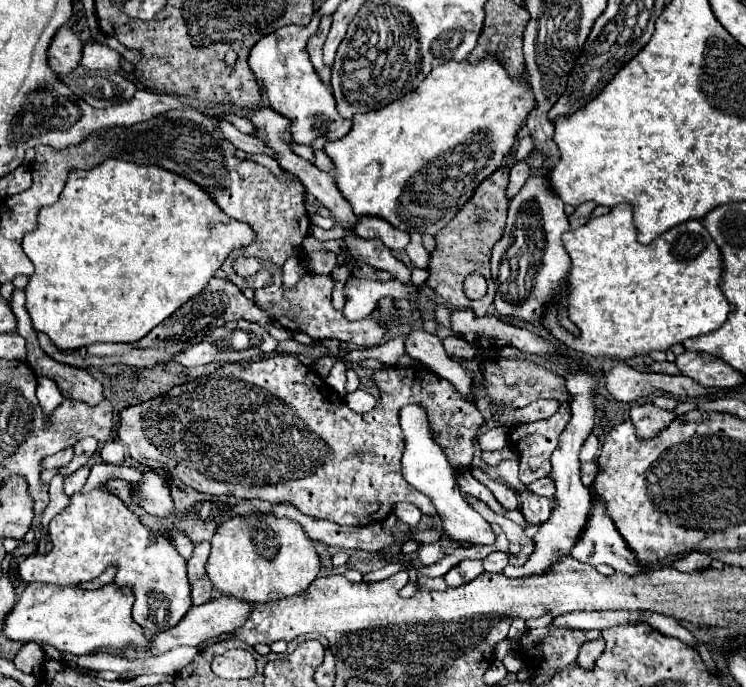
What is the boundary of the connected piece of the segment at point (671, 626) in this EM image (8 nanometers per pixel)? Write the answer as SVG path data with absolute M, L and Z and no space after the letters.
M643 612L643 614L647 616L647 622L649 622L651 626L655 626L655 630L661 630L663 634L675 636L675 638L679 638L681 642L685 642L687 646L695 648L697 640L695 640L695 638L693 638L693 634L691 634L687 628L683 628L675 618L659 616L659 614L655 614L655 612Z

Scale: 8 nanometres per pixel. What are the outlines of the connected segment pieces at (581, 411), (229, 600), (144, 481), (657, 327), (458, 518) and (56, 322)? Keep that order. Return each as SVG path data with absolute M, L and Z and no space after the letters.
M575 372L575 374L569 374L565 378L565 384L567 384L569 394L573 394L575 402L571 402L571 414L573 414L571 422L563 430L561 440L559 440L557 448L551 454L551 466L553 466L551 480L555 482L555 496L553 496L555 504L553 504L549 520L545 524L541 524L537 534L533 536L535 550L529 556L529 560L523 566L511 566L509 564L503 570L503 574L509 576L509 578L547 574L553 564L557 564L561 558L569 556L571 548L575 546L575 540L579 538L579 534L583 532L583 528L587 524L587 516L589 516L589 510L591 510L591 494L581 482L579 450L581 450L583 440L591 434L591 430L595 426L595 404L593 404L593 400L595 400L595 380L589 372Z
M217 596L217 598L211 598L207 604L193 606L187 612L187 616L175 628L171 628L167 632L161 632L161 634L155 634L151 638L151 650L149 652L135 652L133 648L127 648L125 656L129 660L151 658L151 656L159 656L159 654L163 654L163 652L167 652L167 650L171 650L175 646L183 646L183 644L187 644L187 646L201 646L201 642L205 642L205 640L209 640L213 636L219 636L223 632L231 632L231 630L243 626L247 622L247 616L251 614L251 608L253 606L255 604L245 602L245 600L239 600L235 596Z
M143 472L141 480L131 486L131 492L139 498L139 506L145 512L161 518L169 518L173 514L173 500L167 488L167 480L159 472Z
M619 204L609 214L591 218L585 226L563 234L563 244L571 258L567 276L567 318L581 332L553 332L553 300L547 304L541 318L543 328L567 348L593 358L609 356L615 360L631 360L647 356L653 350L669 350L673 344L681 344L687 338L717 330L727 320L729 304L719 292L719 272L723 270L723 262L719 260L717 244L699 220L687 220L673 226L647 246L639 244L635 236L637 230L633 226L629 204Z
M411 404L407 408L403 408L401 412L401 428L405 434L405 452L403 452L403 476L409 480L411 486L415 486L419 492L427 494L439 516L443 522L443 530L451 540L457 542L471 542L477 546L493 546L495 544L495 532L491 530L489 522L485 518L481 518L467 502L465 498L461 498L459 486L457 486L457 476L455 470L451 468L445 452L441 452L439 444L433 442L431 438L431 430L427 428L427 418L423 408L419 408L417 404Z
M115 158L105 160L103 164L99 164L91 170L71 170L59 200L51 206L43 206L37 214L37 228L23 236L23 250L35 266L35 272L29 278L29 284L25 286L25 292L27 292L25 308L31 316L33 328L37 332L47 334L53 340L53 344L65 352L77 350L83 346L91 346L97 342L137 342L143 336L147 336L147 332L151 332L151 328L155 328L167 316L171 316L171 312L181 308L191 296L199 294L207 286L207 280L215 274L215 270L221 268L225 256L233 248L247 246L247 244L251 244L253 238L255 238L255 232L251 232L249 224L229 218L197 184L191 184L191 180L183 180L183 176L163 172L161 168L139 166L139 164L131 164L131 162L123 162L123 160L115 160Z

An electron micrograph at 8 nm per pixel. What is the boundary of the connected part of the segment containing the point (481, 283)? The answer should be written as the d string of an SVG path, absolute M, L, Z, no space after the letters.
M471 274L467 280L465 280L465 292L467 296L471 296L473 300L481 298L485 292L487 292L487 282L483 280L483 276L479 274Z

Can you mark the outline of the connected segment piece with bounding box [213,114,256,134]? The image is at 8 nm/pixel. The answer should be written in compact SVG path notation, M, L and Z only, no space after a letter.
M221 114L217 116L214 115L213 117L218 122L231 122L239 131L245 134L252 134L254 131L256 131L256 127L251 123L248 118L244 118L235 114Z

